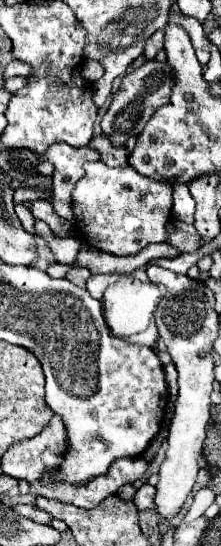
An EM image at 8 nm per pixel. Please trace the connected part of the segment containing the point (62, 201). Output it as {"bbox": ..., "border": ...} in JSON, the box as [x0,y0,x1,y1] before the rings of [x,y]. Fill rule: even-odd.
{"bbox":[40,145,100,223],"border":[[[50,145],[48,153],[44,153],[44,157],[40,157],[42,161],[50,161],[56,169],[52,175],[54,181],[54,209],[60,217],[64,217],[66,221],[74,223],[72,219],[72,203],[70,203],[70,195],[74,185],[80,181],[80,177],[84,177],[84,169],[82,165],[86,161],[96,161],[100,159],[100,155],[90,149],[72,149],[70,145]]]}

